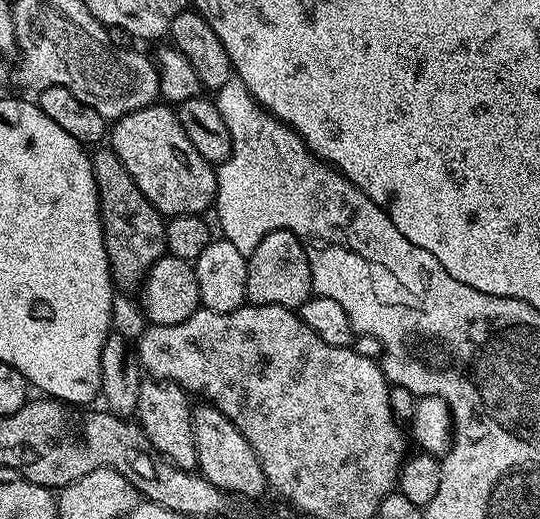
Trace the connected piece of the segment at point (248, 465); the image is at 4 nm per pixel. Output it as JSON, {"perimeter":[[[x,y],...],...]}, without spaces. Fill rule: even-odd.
{"perimeter":[[[210,403],[195,405],[191,414],[191,430],[195,436],[195,459],[198,472],[213,487],[225,495],[236,493],[239,497],[259,497],[268,488],[267,477],[261,463],[255,458],[253,447],[237,431],[235,424]]]}

